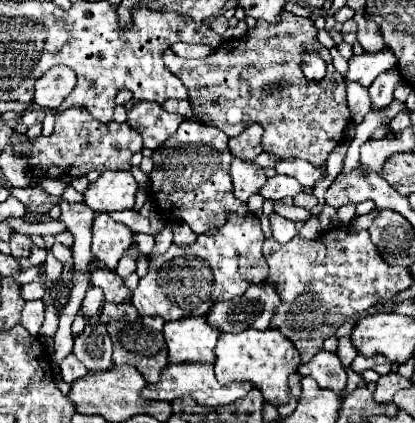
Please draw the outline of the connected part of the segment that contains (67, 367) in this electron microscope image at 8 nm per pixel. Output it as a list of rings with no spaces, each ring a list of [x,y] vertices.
[[[68,354],[68,356],[60,362],[60,368],[62,368],[62,380],[68,382],[68,384],[72,384],[74,380],[84,378],[84,376],[88,374],[86,366],[84,366],[74,354]]]

